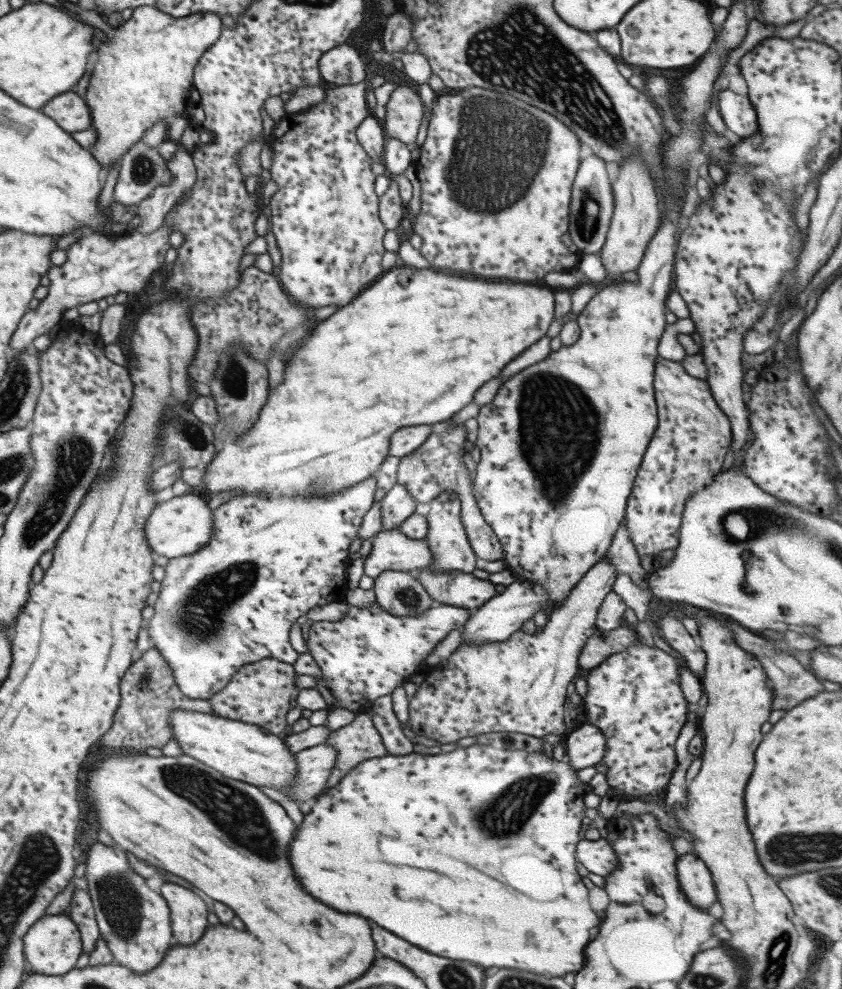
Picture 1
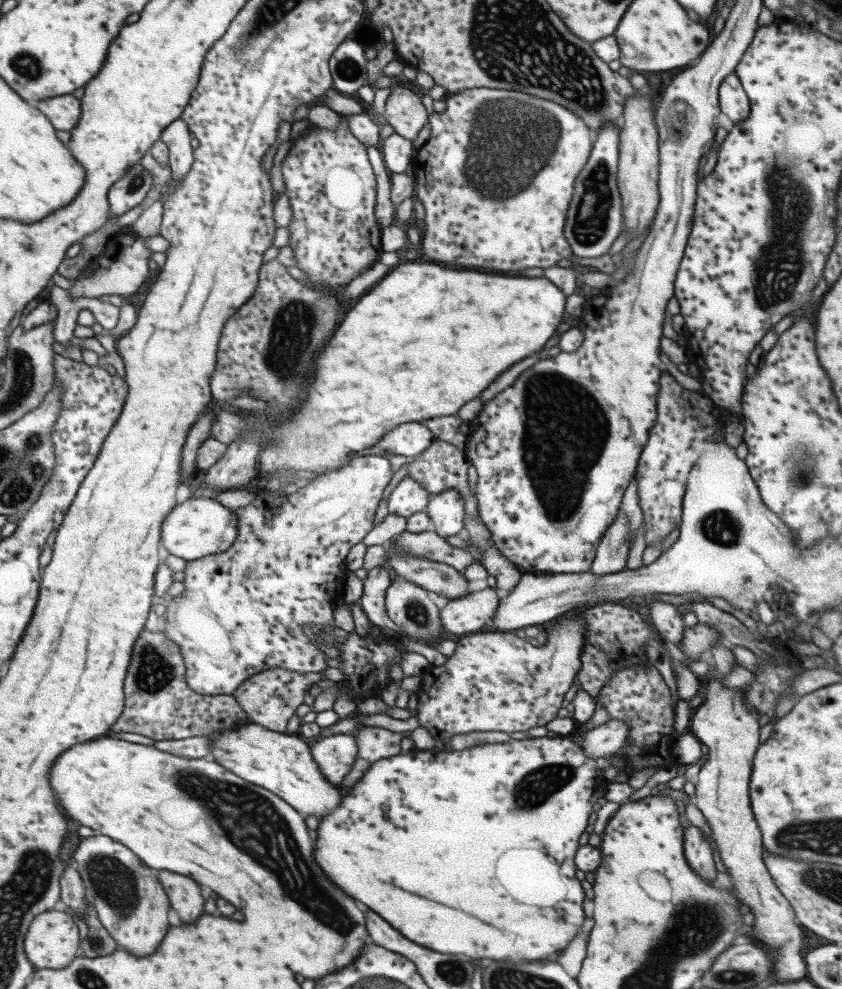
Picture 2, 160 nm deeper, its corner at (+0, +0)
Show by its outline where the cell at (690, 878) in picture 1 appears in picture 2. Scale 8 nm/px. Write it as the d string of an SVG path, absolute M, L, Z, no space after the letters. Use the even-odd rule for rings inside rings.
M689 824L684 828L683 854L687 864L706 881L715 878L715 864L711 855L711 846L705 837L701 835L699 828Z

